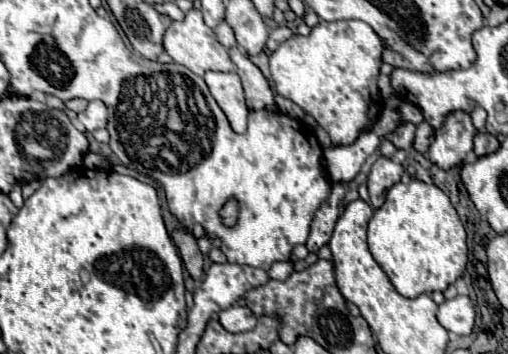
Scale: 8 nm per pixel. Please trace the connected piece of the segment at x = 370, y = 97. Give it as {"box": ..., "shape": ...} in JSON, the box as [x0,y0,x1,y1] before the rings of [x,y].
{"box":[270,21,382,145],"shape":[[[320,21],[308,37],[294,35],[272,53],[270,71],[274,91],[312,115],[334,145],[354,143],[362,129],[368,129],[380,113],[376,79],[382,65],[382,42],[364,21]]]}

